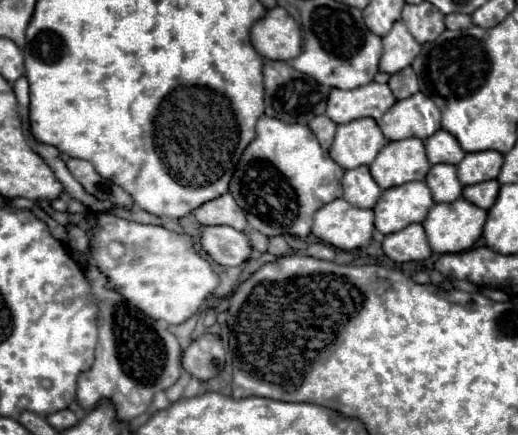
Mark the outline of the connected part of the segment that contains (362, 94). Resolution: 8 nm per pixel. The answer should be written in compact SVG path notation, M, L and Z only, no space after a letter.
M370 82L354 90L332 88L328 96L326 116L332 118L336 124L346 124L350 120L364 118L364 116L380 120L394 102L396 98L390 92L388 84Z

